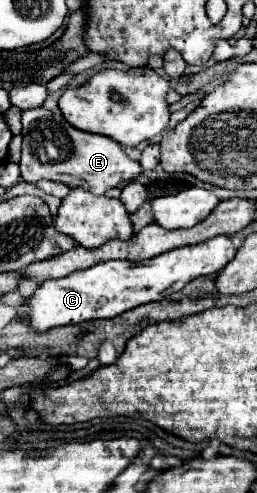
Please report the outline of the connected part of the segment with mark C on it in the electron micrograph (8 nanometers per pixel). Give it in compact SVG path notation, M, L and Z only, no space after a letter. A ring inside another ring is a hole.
M218 235L198 245L166 251L156 259L148 259L142 263L130 263L130 261L98 263L90 269L76 271L62 279L44 281L36 289L36 293L24 303L26 317L30 321L30 327L36 331L48 331L52 327L62 327L62 325L76 325L92 319L110 319L138 305L160 301L170 293L180 291L186 283L190 283L196 277L224 269L234 259L234 255L236 249L232 239L226 235Z

